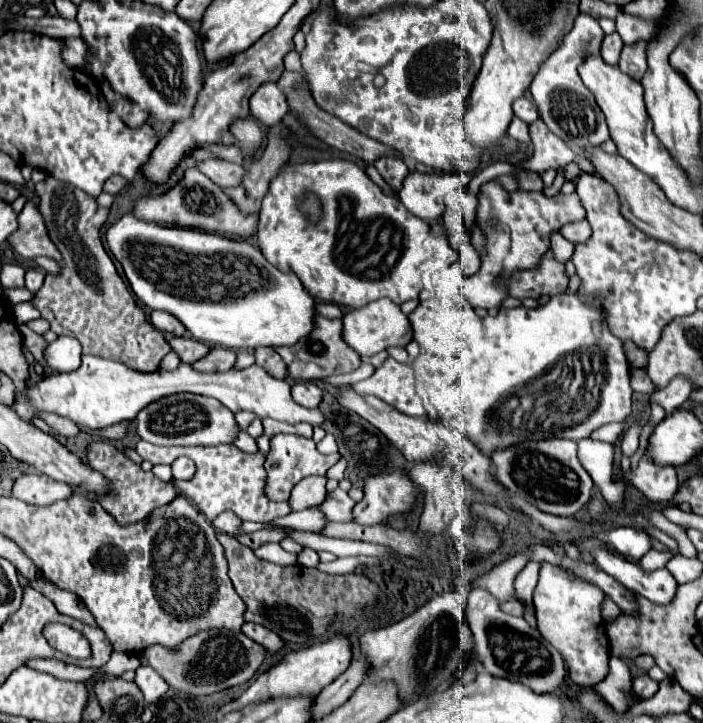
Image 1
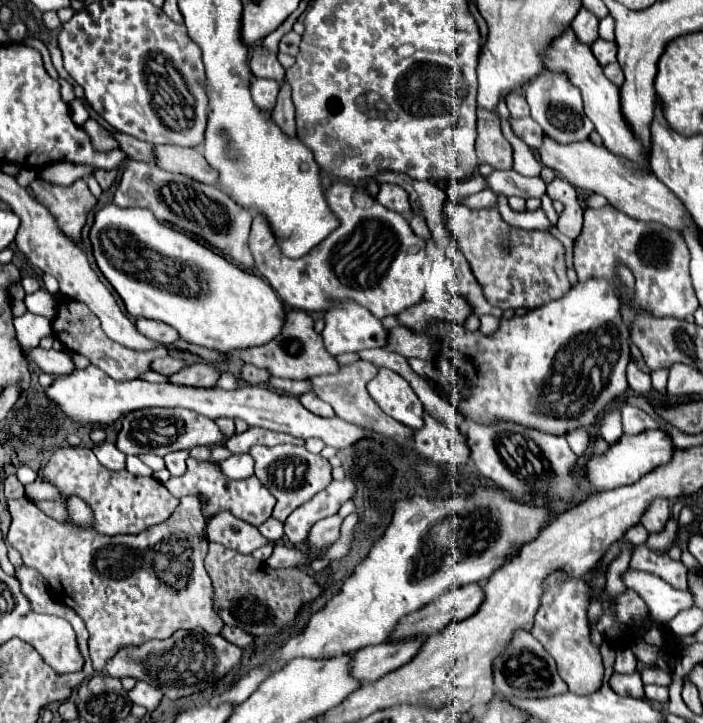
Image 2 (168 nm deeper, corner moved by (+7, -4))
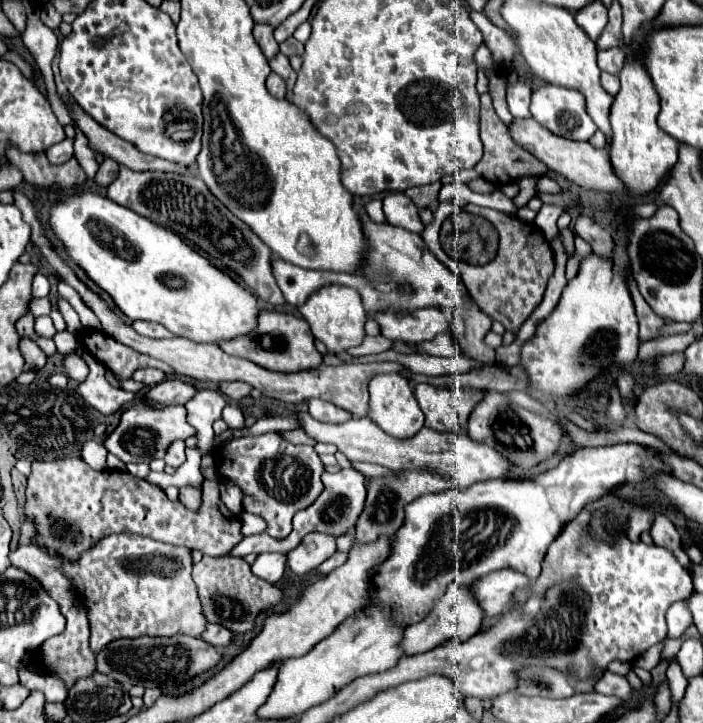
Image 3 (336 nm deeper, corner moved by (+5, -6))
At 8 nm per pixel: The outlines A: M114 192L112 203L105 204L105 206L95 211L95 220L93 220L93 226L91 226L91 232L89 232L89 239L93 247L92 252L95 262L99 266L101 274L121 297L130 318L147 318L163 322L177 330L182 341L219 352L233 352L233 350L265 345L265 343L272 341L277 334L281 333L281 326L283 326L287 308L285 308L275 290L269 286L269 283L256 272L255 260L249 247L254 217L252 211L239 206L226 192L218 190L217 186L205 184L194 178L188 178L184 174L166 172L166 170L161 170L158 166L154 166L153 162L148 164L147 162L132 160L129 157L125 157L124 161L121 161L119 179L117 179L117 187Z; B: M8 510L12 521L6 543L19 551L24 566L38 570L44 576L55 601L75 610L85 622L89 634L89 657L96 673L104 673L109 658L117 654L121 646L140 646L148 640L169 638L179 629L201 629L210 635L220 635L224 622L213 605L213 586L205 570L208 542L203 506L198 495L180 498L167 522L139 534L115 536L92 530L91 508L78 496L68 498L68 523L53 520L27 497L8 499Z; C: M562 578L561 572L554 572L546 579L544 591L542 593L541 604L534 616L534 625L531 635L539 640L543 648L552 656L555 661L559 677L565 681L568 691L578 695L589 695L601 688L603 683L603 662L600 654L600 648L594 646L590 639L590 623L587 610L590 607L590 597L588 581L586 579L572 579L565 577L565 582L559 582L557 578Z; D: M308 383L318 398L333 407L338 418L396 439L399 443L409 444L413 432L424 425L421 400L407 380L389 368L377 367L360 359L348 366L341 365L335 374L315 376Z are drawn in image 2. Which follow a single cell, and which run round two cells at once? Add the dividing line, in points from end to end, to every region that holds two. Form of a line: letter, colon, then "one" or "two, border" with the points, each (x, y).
A: two, border (112, 203), (121, 207), (147, 208), (159, 221), (187, 232), (242, 269), (255, 272)
B: one
C: one
D: two, border (379, 367), (365, 386), (367, 393), (390, 417), (405, 425), (412, 432)

